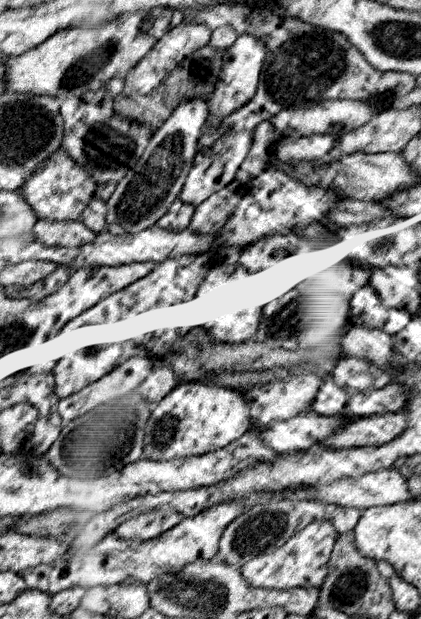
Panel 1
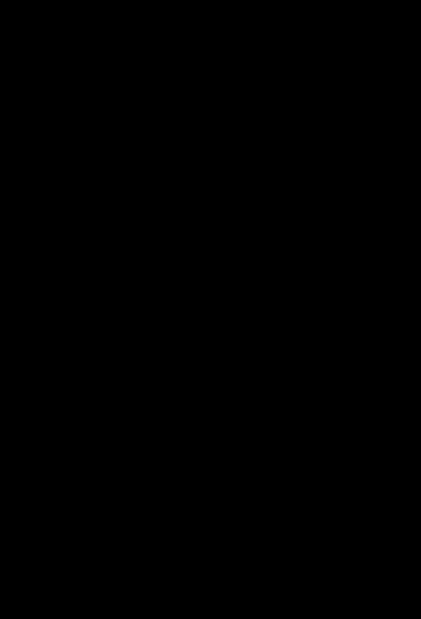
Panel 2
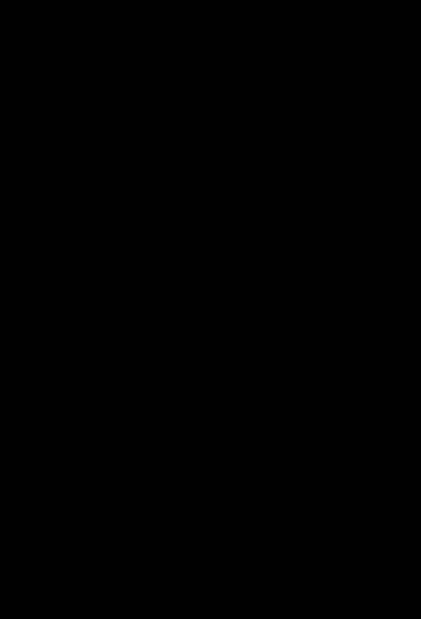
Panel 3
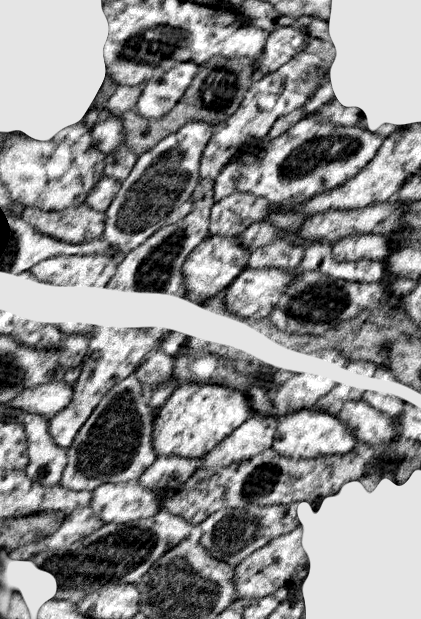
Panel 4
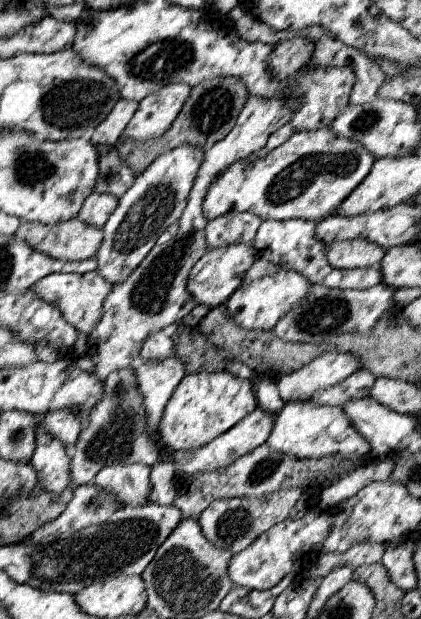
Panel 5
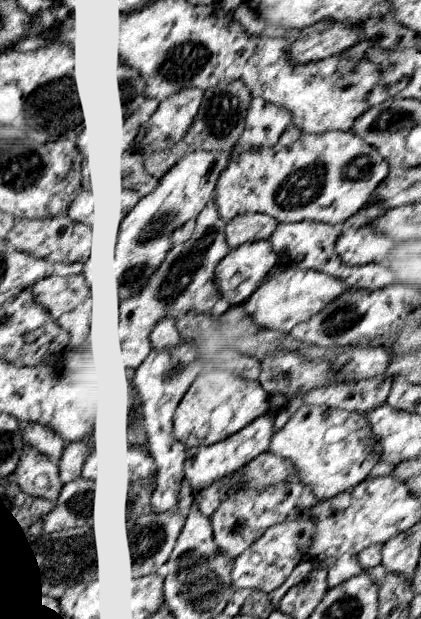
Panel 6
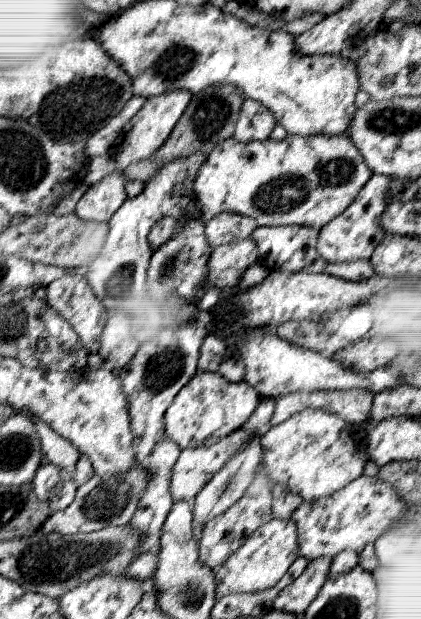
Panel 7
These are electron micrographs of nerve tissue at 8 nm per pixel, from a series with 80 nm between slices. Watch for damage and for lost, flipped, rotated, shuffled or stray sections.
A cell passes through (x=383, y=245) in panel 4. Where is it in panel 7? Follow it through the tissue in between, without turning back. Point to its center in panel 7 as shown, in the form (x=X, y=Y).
(x=354, y=235)

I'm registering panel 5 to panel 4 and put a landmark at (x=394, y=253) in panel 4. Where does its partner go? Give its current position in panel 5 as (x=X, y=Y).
(x=391, y=262)

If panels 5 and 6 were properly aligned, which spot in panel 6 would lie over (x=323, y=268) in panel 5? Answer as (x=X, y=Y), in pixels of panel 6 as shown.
(x=337, y=268)

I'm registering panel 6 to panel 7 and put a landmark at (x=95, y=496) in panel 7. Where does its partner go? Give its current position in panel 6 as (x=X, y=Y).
(x=82, y=496)

